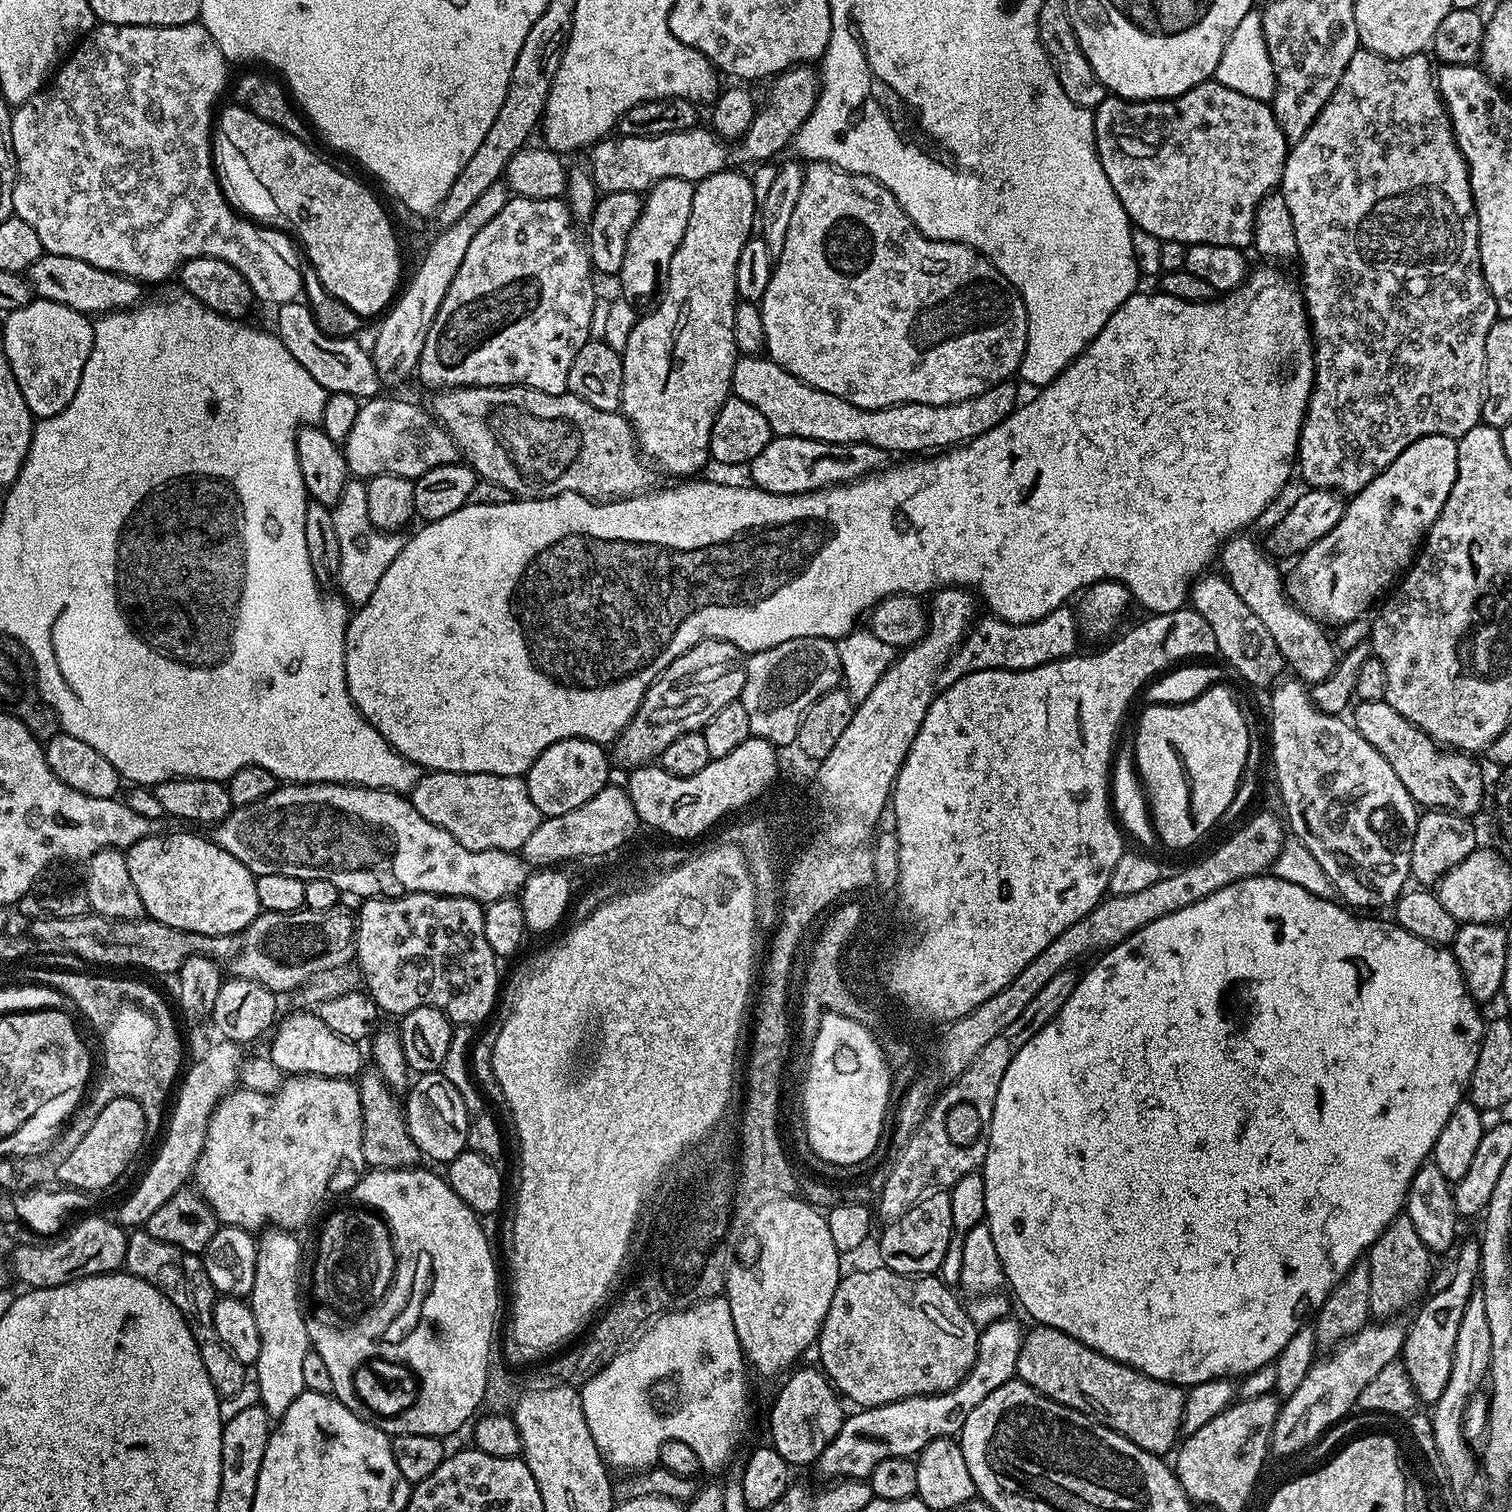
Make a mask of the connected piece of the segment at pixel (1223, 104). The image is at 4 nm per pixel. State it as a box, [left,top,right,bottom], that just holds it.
[1094,78,1286,250]

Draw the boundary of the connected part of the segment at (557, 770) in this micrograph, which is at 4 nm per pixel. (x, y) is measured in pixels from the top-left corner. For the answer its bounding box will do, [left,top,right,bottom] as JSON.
[525,739,608,817]

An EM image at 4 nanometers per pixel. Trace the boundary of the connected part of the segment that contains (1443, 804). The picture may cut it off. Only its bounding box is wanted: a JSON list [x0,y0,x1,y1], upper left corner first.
[1351,699,1484,817]

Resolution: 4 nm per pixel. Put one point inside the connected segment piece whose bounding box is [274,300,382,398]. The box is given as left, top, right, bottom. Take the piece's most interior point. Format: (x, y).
(340, 364)

